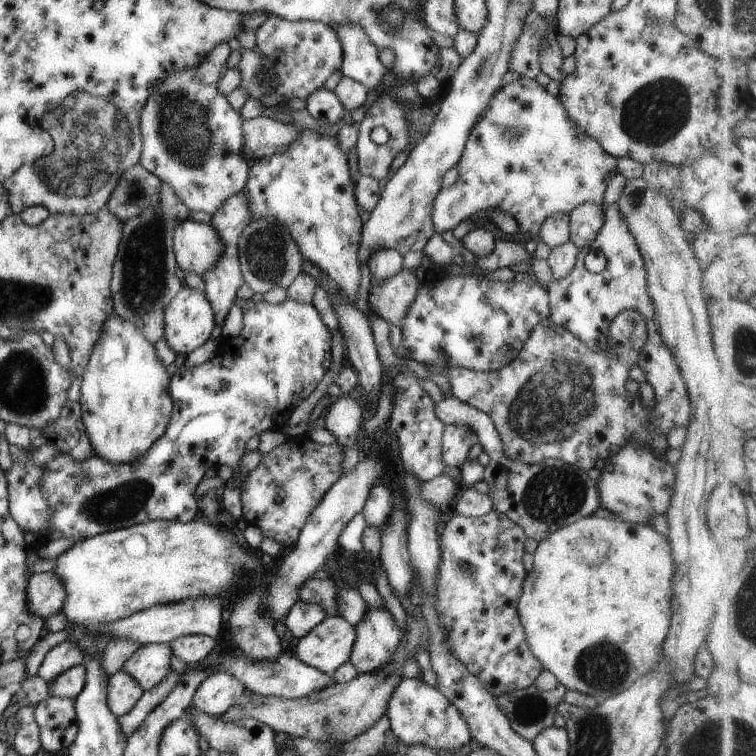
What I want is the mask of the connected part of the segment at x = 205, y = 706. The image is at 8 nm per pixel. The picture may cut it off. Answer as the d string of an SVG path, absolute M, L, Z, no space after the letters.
M227 672L207 675L198 684L191 698L197 711L218 717L232 704L237 703L244 690L243 684Z

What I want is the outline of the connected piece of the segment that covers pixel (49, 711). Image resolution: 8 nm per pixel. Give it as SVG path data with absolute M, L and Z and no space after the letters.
M50 694L34 706L41 747L51 754L68 748L76 736L77 719L73 700Z

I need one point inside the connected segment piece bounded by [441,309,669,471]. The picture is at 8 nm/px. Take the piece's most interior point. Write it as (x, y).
(559, 399)

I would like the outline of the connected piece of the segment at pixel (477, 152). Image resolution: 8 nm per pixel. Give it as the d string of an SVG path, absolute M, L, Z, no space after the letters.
M517 79L501 86L489 100L489 106L477 116L477 122L469 130L465 140L461 158L456 166L458 176L450 186L439 187L434 196L431 220L434 232L448 234L461 220L479 210L501 210L512 215L517 223L516 236L496 235L493 250L485 258L479 257L477 266L485 268L485 272L496 268L530 263L529 255L523 244L527 238L536 238L541 223L547 216L555 212L568 214L578 204L590 202L600 204L603 192L610 178L617 174L615 157L607 155L599 143L588 136L577 134L577 126L567 116L560 100L541 87L535 79Z

